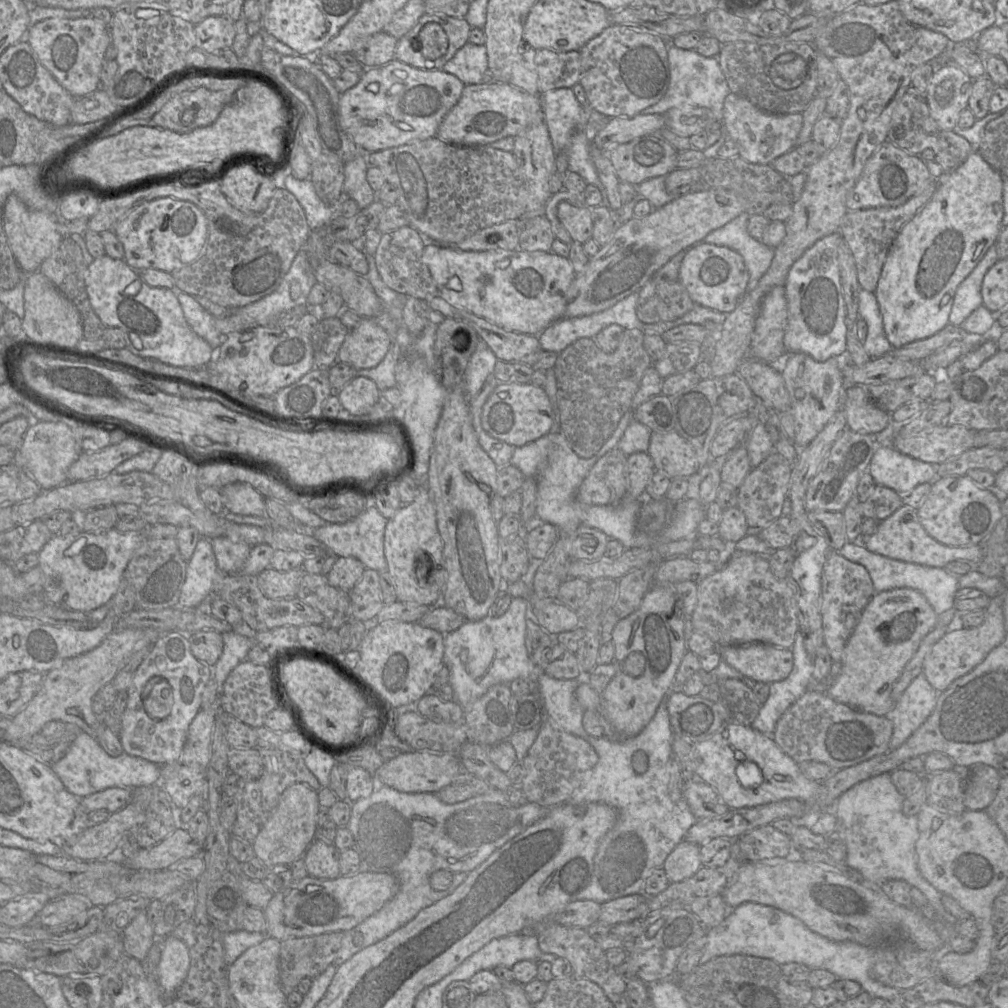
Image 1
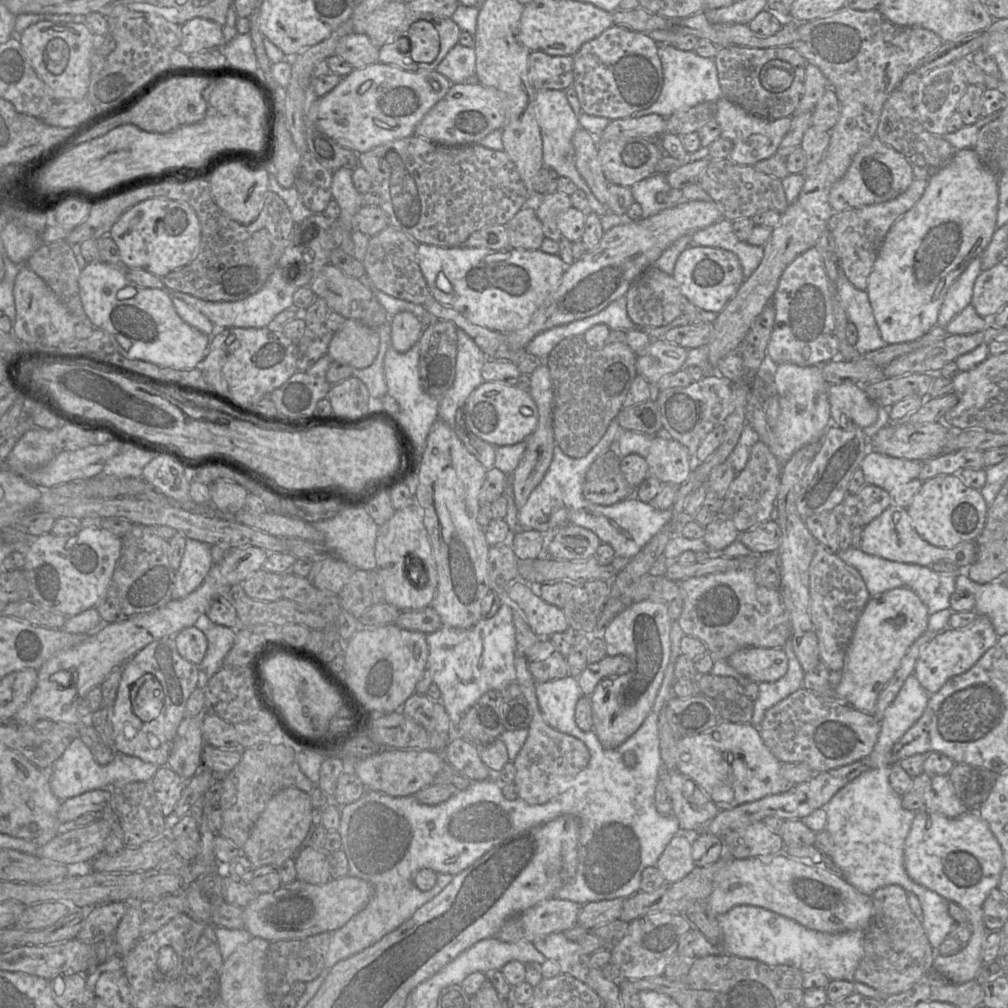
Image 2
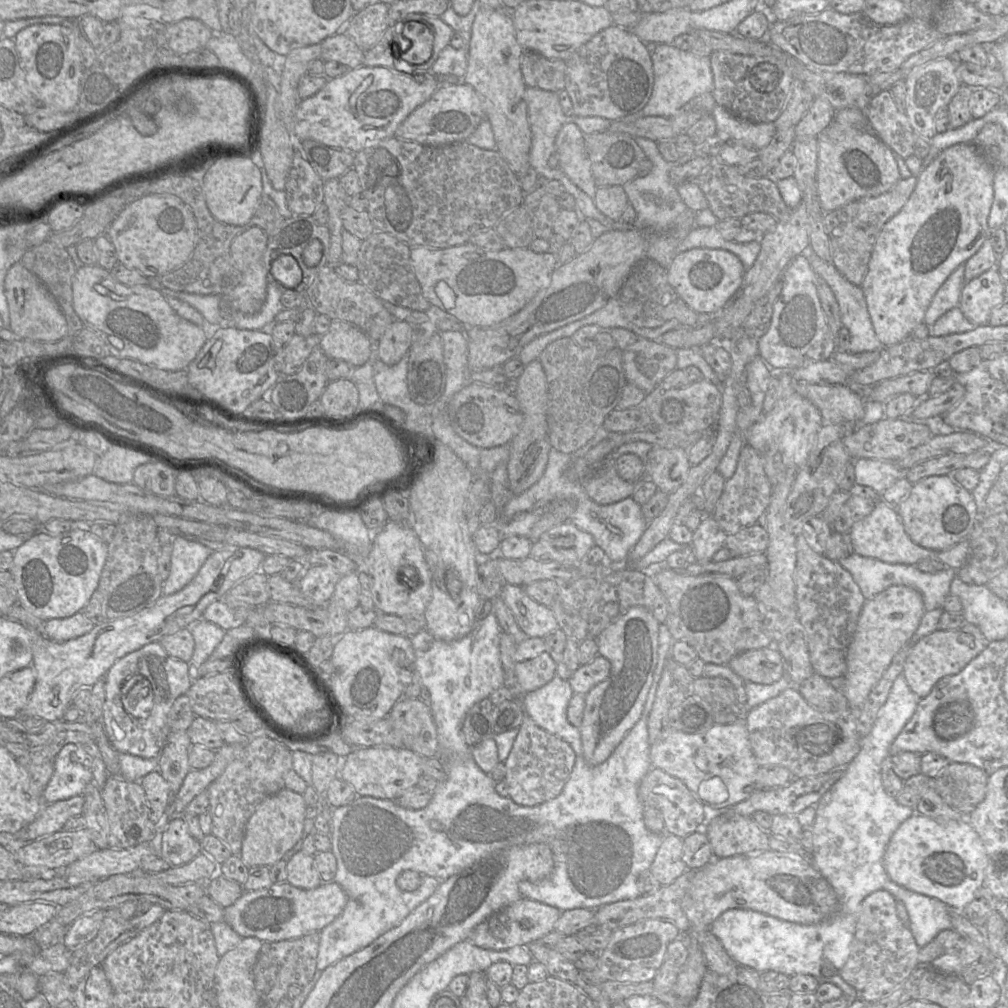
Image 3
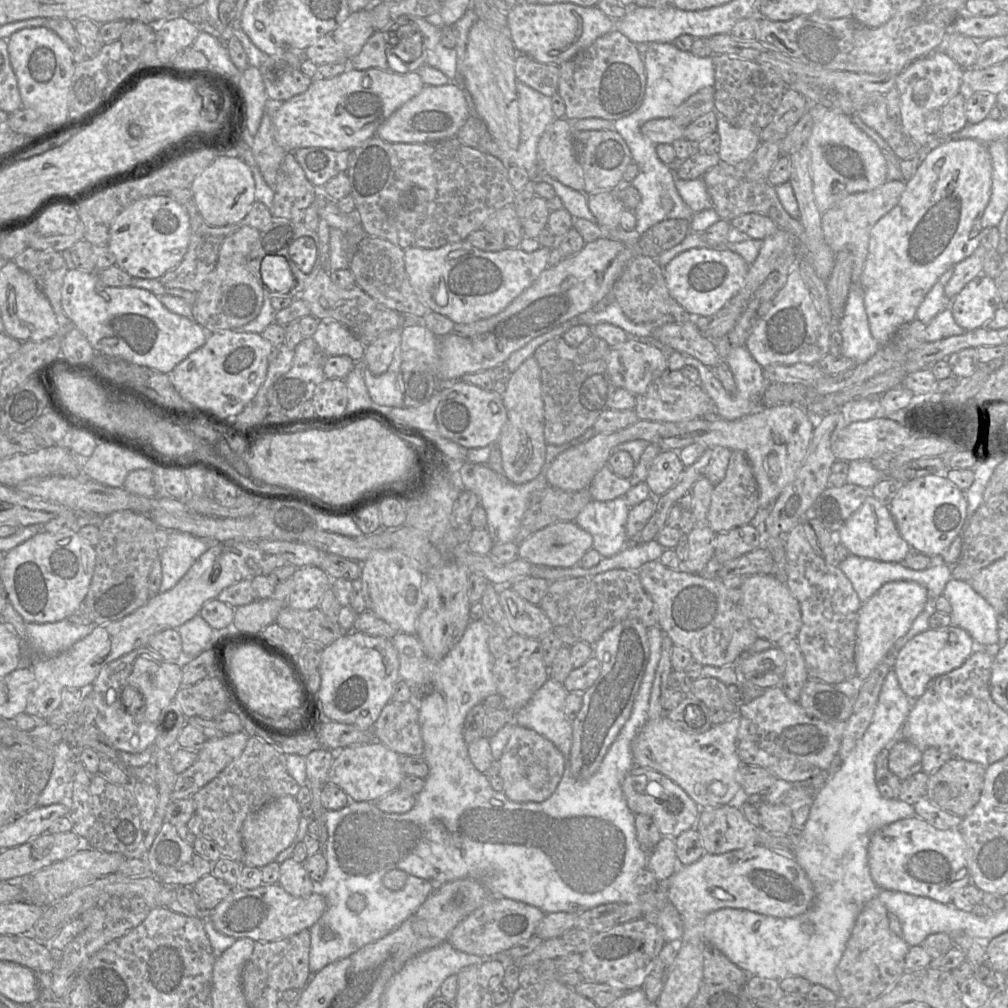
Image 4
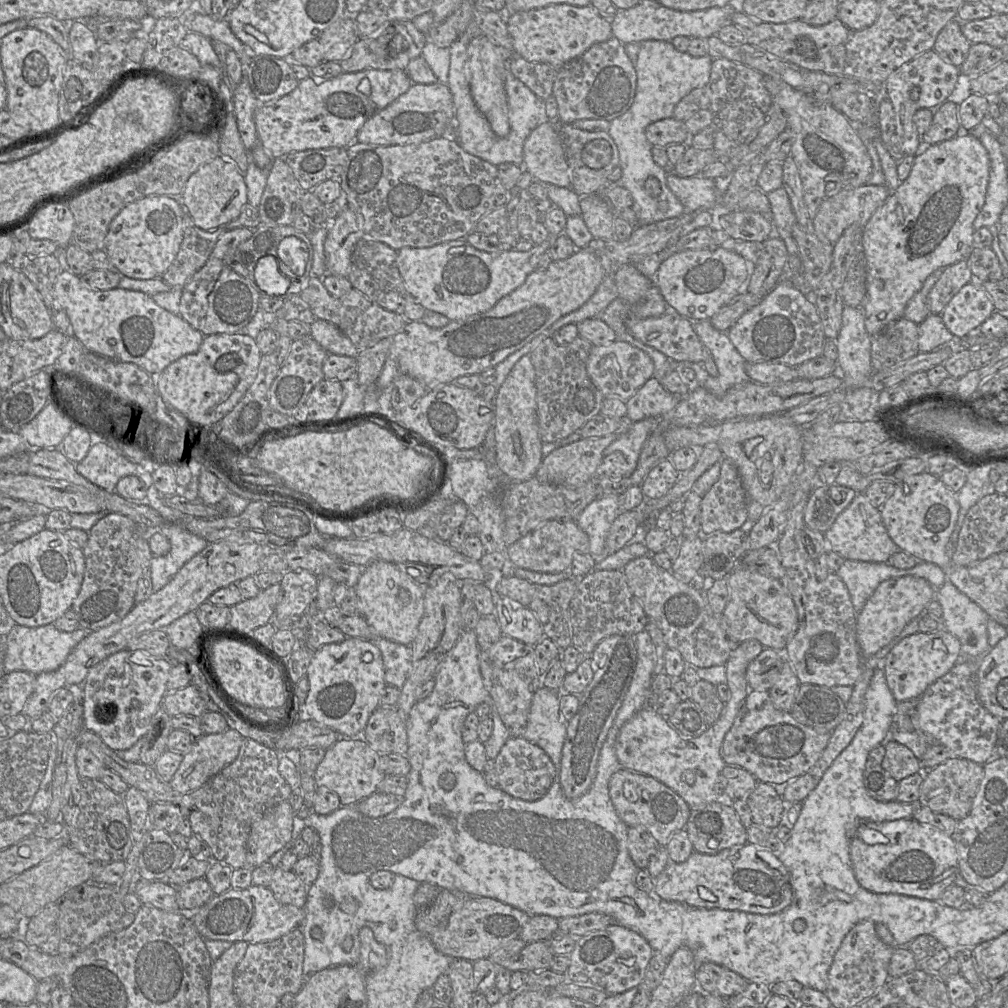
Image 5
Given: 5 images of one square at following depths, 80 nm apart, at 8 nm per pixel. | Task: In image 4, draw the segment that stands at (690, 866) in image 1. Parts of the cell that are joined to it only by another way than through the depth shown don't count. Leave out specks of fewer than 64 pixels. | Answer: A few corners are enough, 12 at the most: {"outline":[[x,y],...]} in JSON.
{"outline":[[662,837],[646,869],[660,883],[679,867],[675,838]]}

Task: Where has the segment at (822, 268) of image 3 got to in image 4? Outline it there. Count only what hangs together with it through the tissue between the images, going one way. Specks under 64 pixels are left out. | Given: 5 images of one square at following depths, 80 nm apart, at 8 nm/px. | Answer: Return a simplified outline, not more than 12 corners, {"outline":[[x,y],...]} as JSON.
{"outline":[[860,284],[851,285],[837,329],[857,365],[881,347],[870,332]]}

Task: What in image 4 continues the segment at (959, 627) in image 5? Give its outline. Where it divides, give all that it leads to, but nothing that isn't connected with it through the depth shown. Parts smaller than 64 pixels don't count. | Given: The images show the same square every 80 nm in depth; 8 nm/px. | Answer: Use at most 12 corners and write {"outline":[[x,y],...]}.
{"outline":[[969,583],[942,593],[951,625],[980,645],[996,644],[998,614]]}

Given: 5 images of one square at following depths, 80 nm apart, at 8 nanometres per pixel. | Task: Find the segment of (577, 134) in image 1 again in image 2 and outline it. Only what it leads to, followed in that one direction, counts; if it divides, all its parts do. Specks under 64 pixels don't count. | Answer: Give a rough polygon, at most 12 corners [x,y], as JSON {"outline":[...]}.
{"outline":[[537,90],[544,167],[586,193],[590,211],[607,207],[576,168],[572,137],[599,136],[610,119],[576,115],[563,90]]}

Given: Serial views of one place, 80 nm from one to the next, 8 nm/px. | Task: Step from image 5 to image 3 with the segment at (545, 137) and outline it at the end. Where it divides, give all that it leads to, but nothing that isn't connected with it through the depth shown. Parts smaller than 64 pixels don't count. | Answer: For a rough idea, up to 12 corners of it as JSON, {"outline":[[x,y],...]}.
{"outline":[[565,123],[550,167],[592,199],[598,186],[584,133]]}

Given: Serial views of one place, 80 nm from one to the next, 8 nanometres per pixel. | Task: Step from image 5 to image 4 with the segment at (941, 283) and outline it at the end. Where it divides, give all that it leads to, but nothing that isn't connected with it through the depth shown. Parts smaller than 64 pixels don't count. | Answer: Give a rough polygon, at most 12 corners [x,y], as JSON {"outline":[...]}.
{"outline":[[979,246],[953,267],[944,288],[952,300],[982,274],[986,248]]}

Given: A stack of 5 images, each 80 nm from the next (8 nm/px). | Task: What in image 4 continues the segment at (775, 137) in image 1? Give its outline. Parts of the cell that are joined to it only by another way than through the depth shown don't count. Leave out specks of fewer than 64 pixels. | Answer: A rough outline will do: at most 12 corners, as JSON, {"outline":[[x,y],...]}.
{"outline":[[717,115],[721,161],[746,161],[761,144],[760,132]]}

